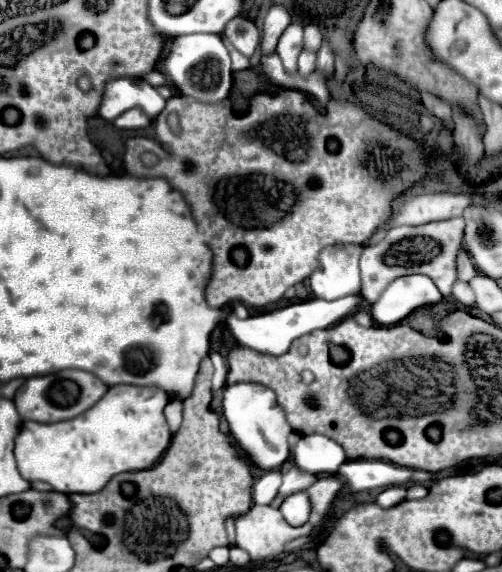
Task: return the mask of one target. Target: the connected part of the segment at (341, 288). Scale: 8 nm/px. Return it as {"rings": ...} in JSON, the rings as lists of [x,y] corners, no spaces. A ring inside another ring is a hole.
{"rings":[[[360,245],[328,247],[320,253],[320,267],[310,275],[310,287],[316,297],[334,301],[360,289],[358,257]]]}

